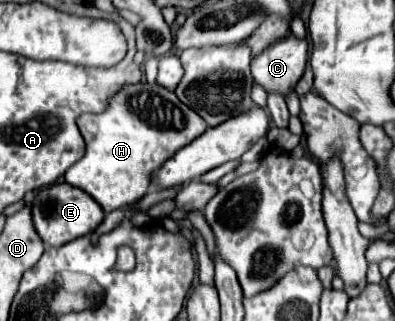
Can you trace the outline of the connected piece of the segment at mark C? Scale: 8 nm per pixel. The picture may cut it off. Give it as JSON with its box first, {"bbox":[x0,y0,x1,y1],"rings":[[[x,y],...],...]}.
{"bbox":[251,33,309,91],"rings":[[[287,33],[251,59],[251,75],[265,91],[291,91],[303,75],[309,47],[305,39]]]}

